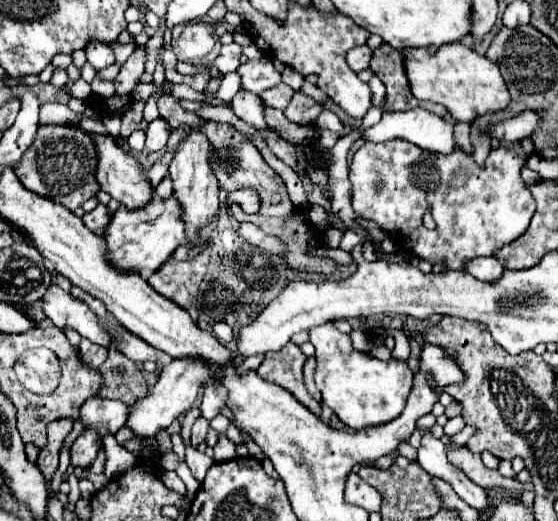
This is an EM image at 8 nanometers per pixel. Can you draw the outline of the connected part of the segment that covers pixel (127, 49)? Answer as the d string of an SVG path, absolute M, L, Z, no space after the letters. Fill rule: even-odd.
M111 42L109 46L111 46L111 50L113 50L113 54L115 54L115 58L117 58L119 64L123 64L123 62L133 54L133 50L135 50L135 44L119 44L119 42Z

